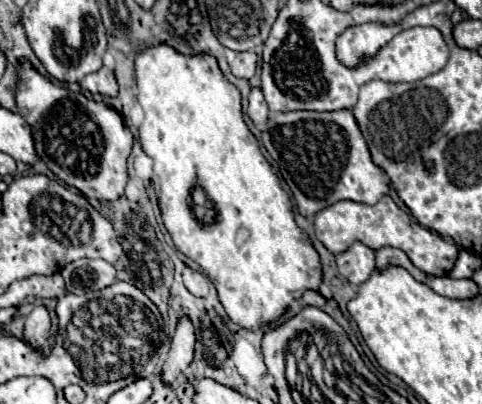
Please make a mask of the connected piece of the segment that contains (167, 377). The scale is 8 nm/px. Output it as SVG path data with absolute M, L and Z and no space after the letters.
M182 317L176 333L172 337L172 345L170 345L170 353L168 359L164 361L162 369L160 369L160 379L166 385L174 385L178 375L182 373L182 369L186 369L192 363L194 357L194 327L190 323L188 317Z

